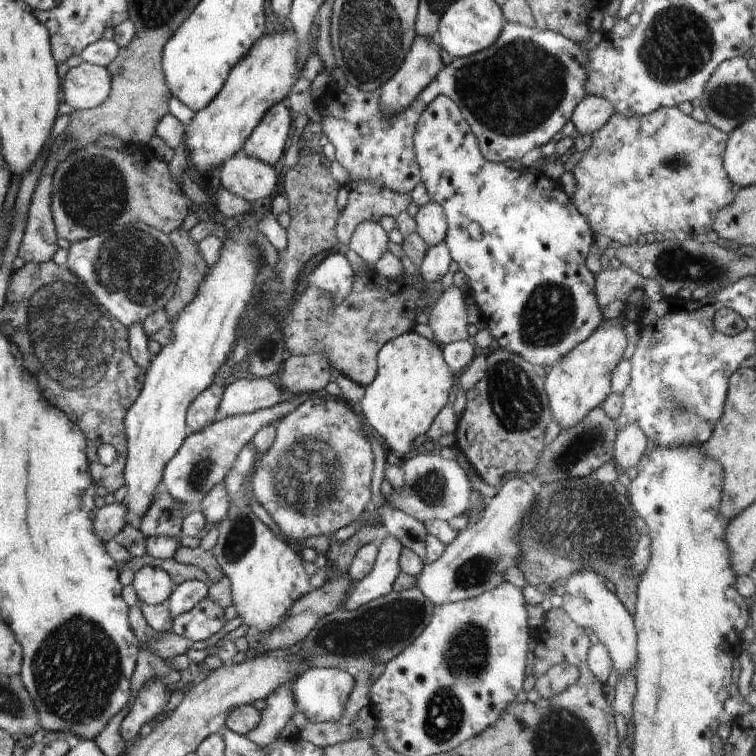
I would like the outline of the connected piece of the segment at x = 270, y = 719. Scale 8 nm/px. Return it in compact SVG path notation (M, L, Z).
M296 679L286 682L284 686L276 688L270 696L266 696L266 708L262 708L260 712L259 726L245 734L246 738L256 742L258 746L268 746L279 738L280 732L296 712L296 700L292 694L292 686Z

